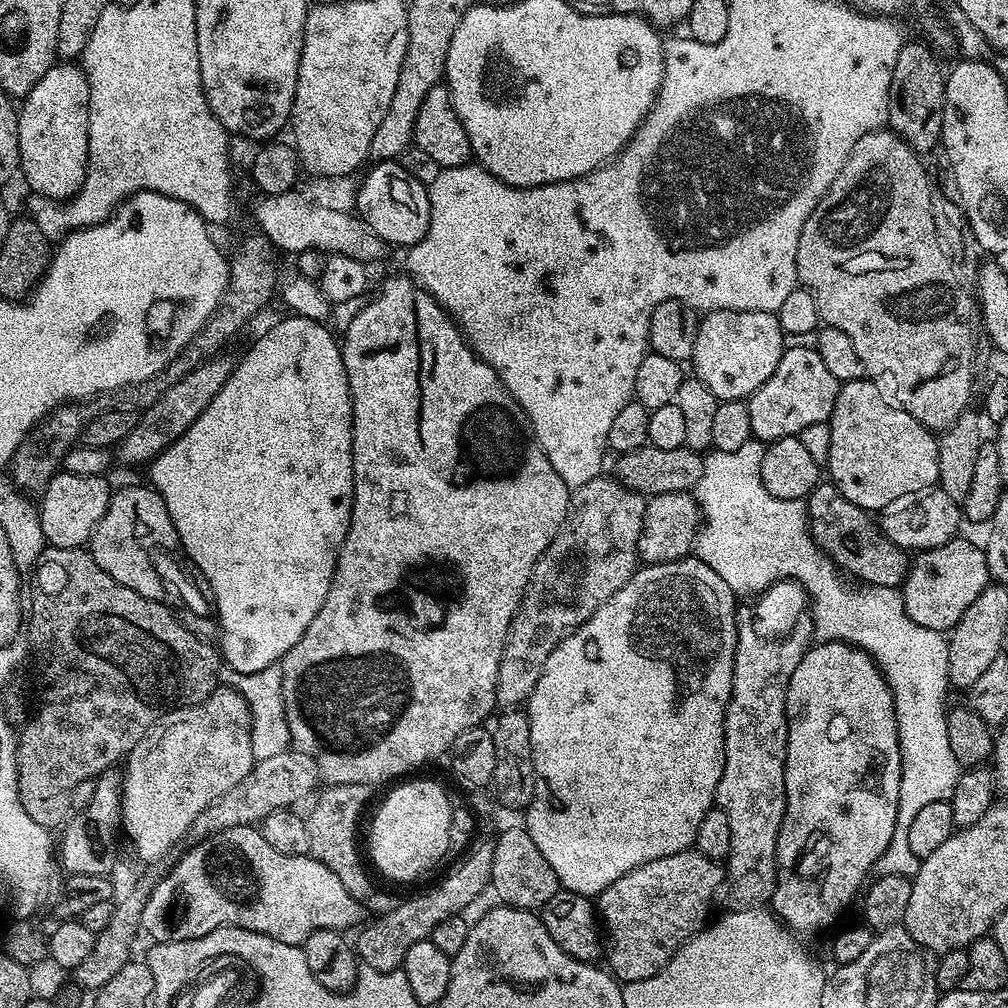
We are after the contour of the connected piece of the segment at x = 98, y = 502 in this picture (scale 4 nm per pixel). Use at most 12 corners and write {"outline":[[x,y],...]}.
{"outline":[[63,470],[38,499],[45,545],[84,548],[114,491]]}

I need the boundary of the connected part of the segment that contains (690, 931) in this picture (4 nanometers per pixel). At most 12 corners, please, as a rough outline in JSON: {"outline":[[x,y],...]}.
{"outline":[[654,858],[598,897],[617,981],[704,931],[721,865]]}

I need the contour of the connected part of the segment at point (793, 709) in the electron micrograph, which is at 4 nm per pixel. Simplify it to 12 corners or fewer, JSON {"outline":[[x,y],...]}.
{"outline":[[869,652],[786,694],[770,908],[807,938],[890,846],[902,754]]}

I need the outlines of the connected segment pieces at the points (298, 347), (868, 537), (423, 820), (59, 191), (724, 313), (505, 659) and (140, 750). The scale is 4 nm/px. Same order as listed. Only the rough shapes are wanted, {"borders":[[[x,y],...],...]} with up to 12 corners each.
{"borders":[[[285,315],[147,465],[236,674],[352,521],[341,345]],[[831,482],[809,532],[841,573],[900,588],[909,553]],[[397,783],[368,828],[371,867],[408,884],[443,861],[453,801]],[[57,62],[18,108],[20,172],[67,202],[88,169],[90,86]],[[709,312],[691,371],[717,400],[747,401],[786,337],[775,312]],[[608,474],[569,495],[508,630],[496,703],[635,574],[647,499]],[[235,687],[128,753],[122,832],[160,860],[253,766]]]}

